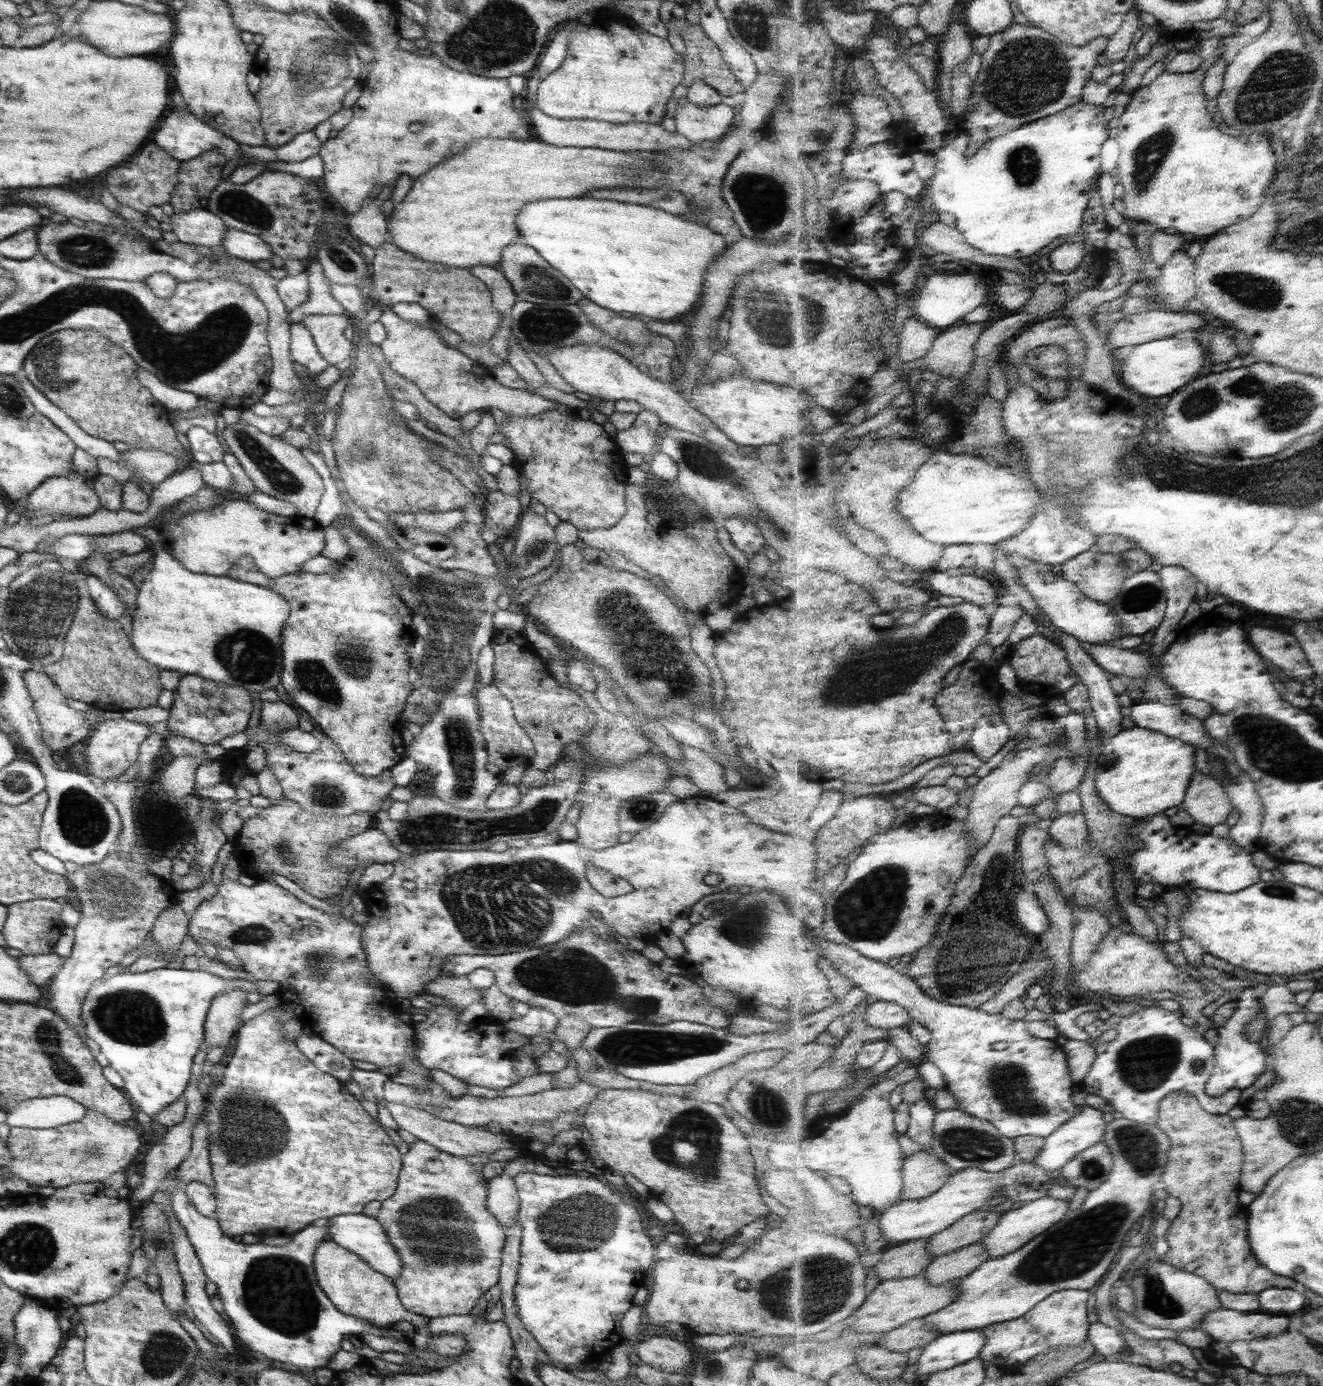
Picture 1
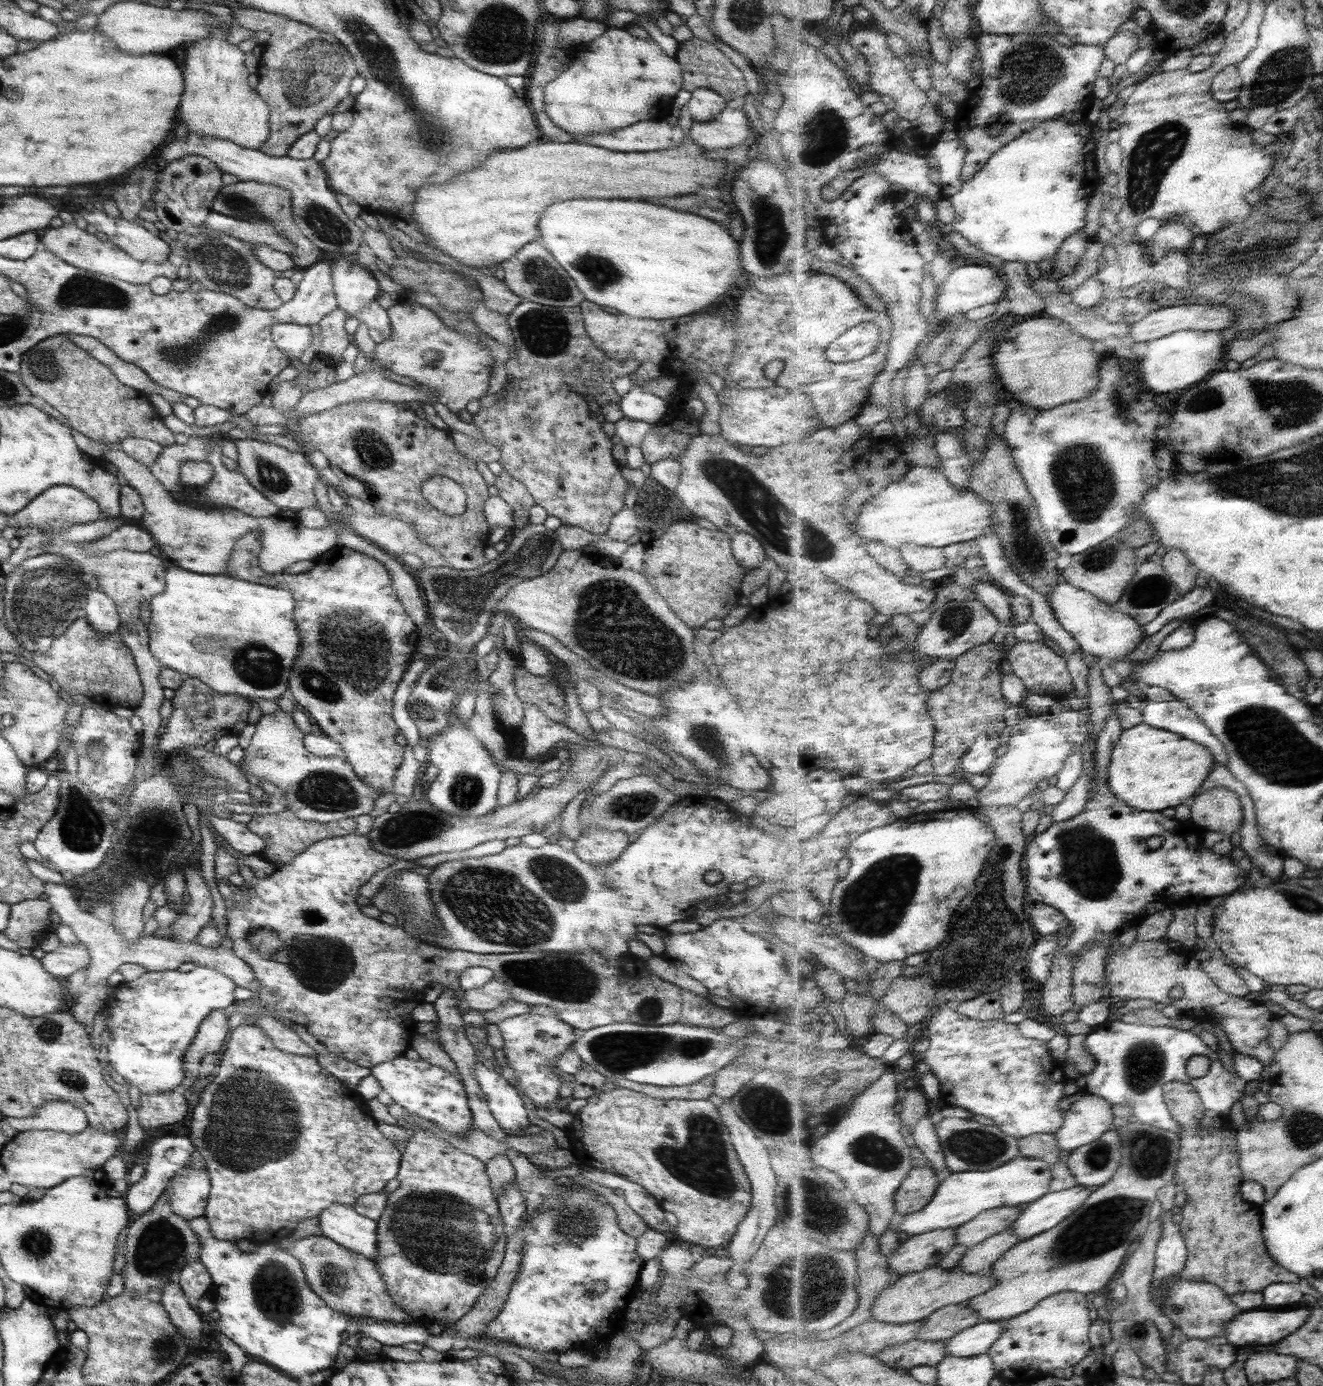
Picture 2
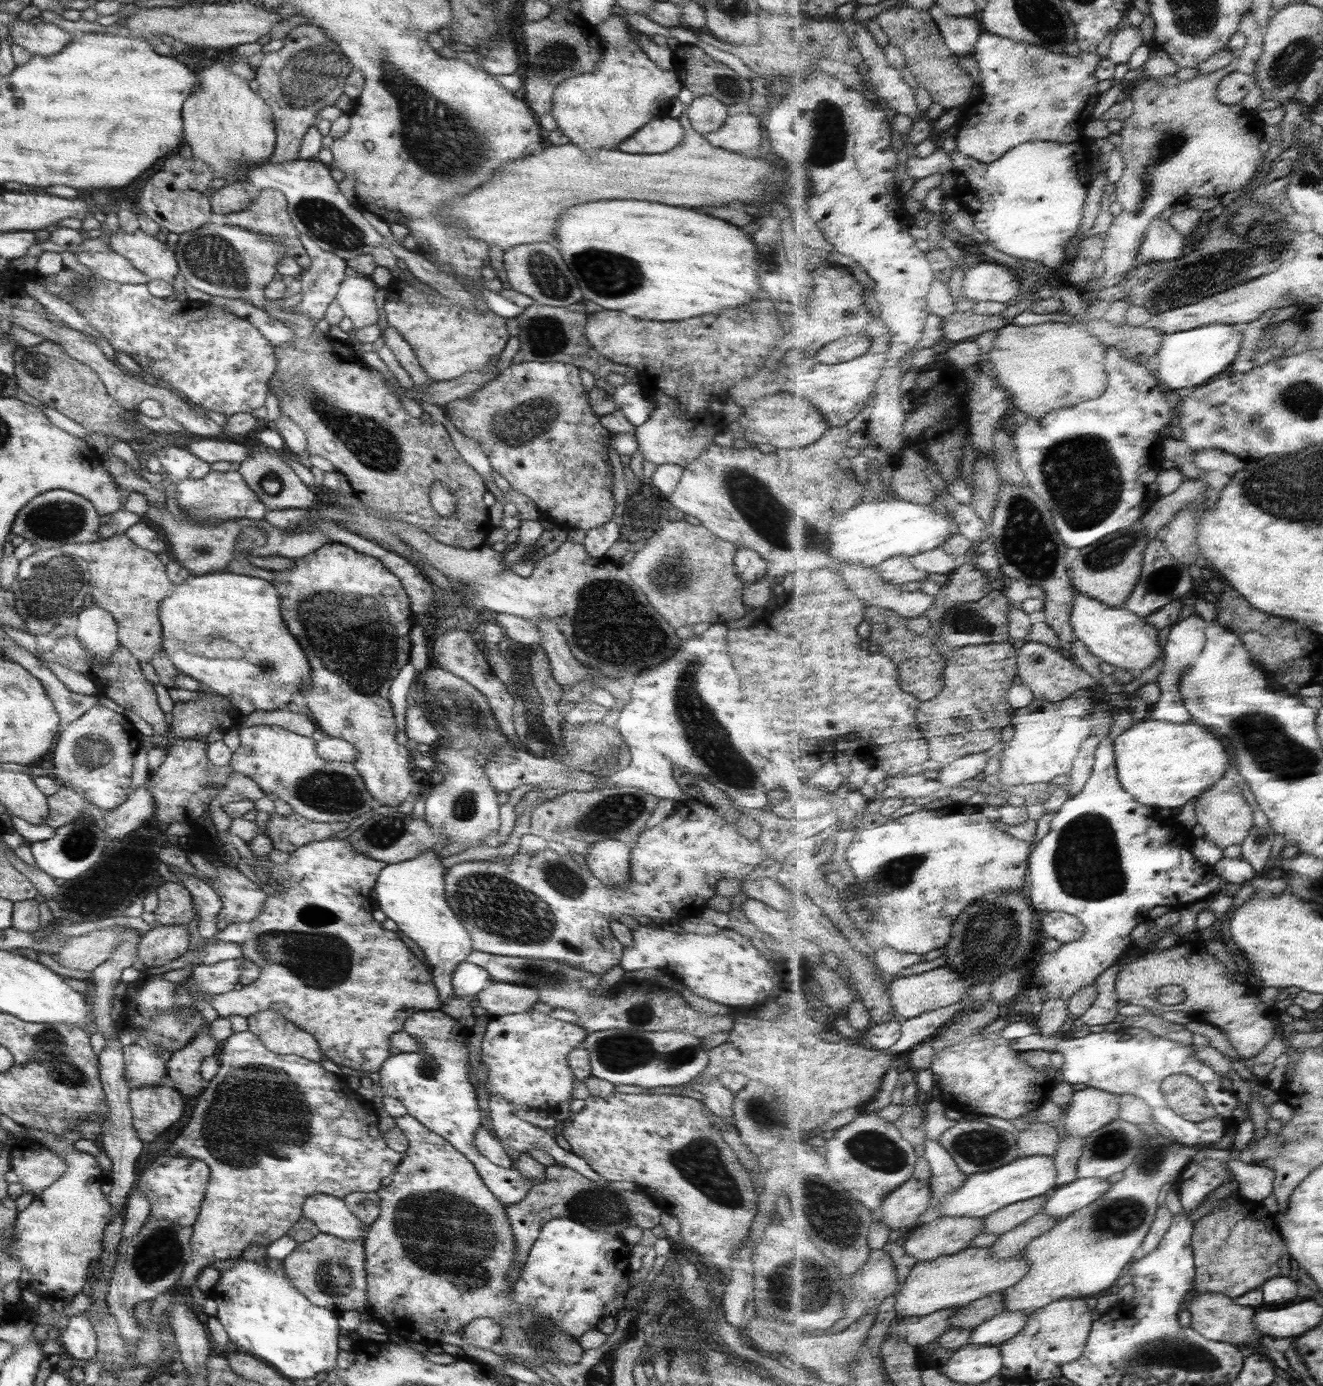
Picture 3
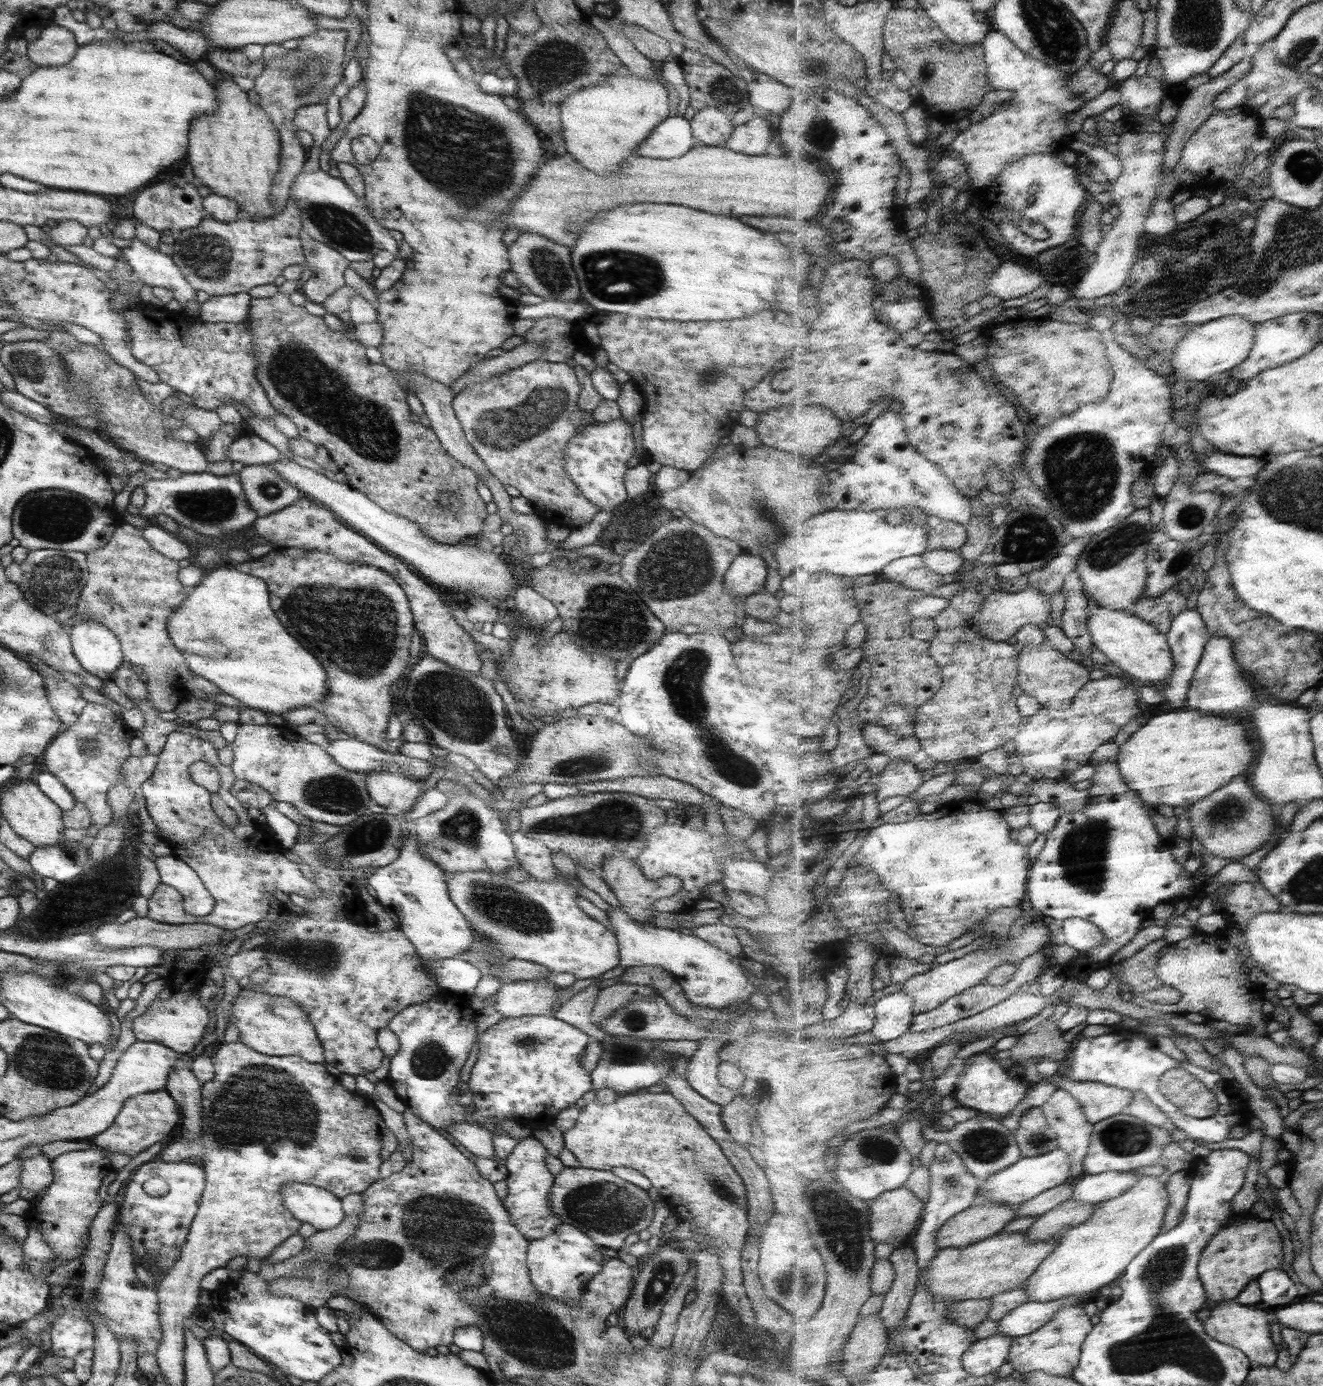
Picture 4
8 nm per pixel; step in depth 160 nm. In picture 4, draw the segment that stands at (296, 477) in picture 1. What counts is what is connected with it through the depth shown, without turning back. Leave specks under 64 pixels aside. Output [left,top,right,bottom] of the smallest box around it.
[235,465,302,517]

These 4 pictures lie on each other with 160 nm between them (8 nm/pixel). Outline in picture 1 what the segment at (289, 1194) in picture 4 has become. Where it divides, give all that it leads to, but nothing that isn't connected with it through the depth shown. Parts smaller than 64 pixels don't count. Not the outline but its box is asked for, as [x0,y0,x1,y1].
[325,1214,401,1280]

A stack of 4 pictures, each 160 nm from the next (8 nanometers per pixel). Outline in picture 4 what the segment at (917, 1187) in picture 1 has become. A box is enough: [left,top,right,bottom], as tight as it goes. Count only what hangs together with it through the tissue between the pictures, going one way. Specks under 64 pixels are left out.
[870,1187,925,1245]

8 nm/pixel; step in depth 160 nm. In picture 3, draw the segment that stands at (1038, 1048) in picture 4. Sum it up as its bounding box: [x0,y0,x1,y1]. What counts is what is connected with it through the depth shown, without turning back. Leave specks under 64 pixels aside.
[1036,997,1071,1036]

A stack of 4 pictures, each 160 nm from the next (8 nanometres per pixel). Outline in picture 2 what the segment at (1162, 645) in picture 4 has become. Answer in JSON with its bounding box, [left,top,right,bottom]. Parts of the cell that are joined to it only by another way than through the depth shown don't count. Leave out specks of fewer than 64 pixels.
[1048,582,1145,661]

